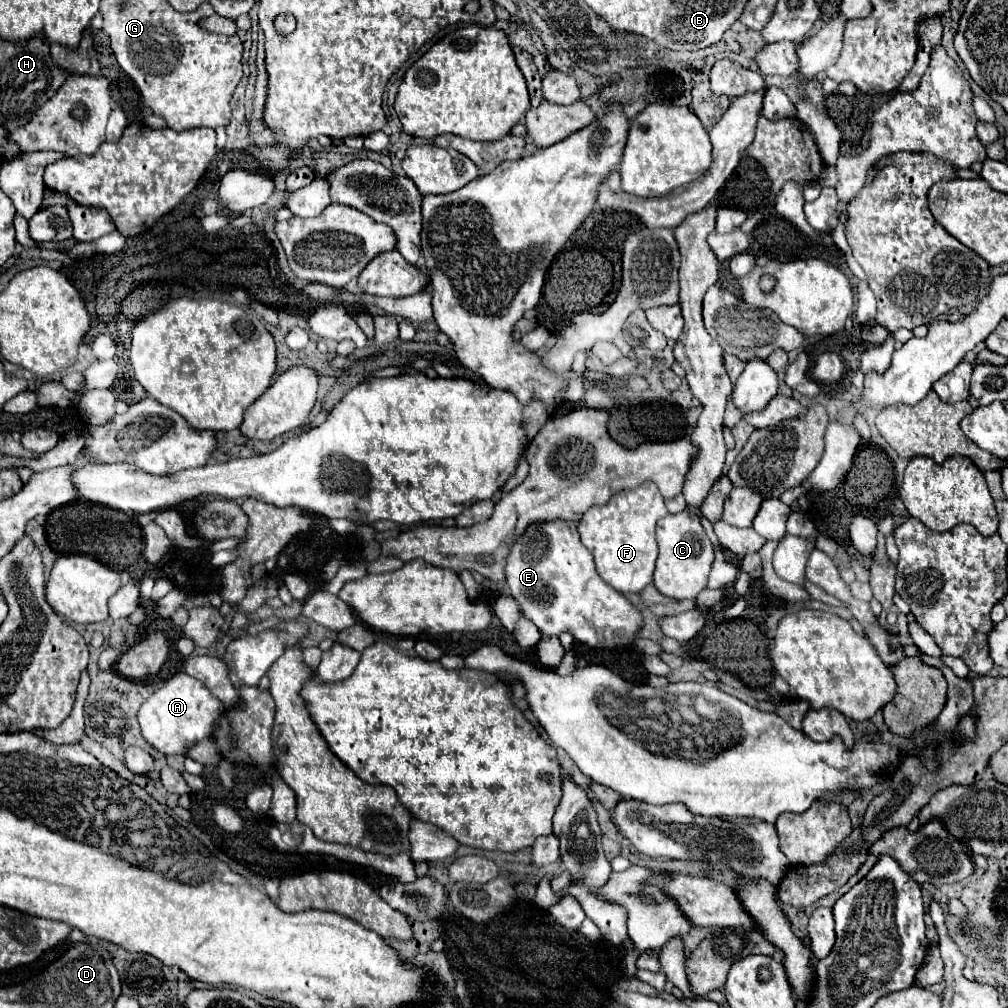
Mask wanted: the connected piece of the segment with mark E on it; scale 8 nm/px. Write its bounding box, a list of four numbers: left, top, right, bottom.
[506,520,642,648]

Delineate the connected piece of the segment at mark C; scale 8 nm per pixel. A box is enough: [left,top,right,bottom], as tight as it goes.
[654,510,714,600]

